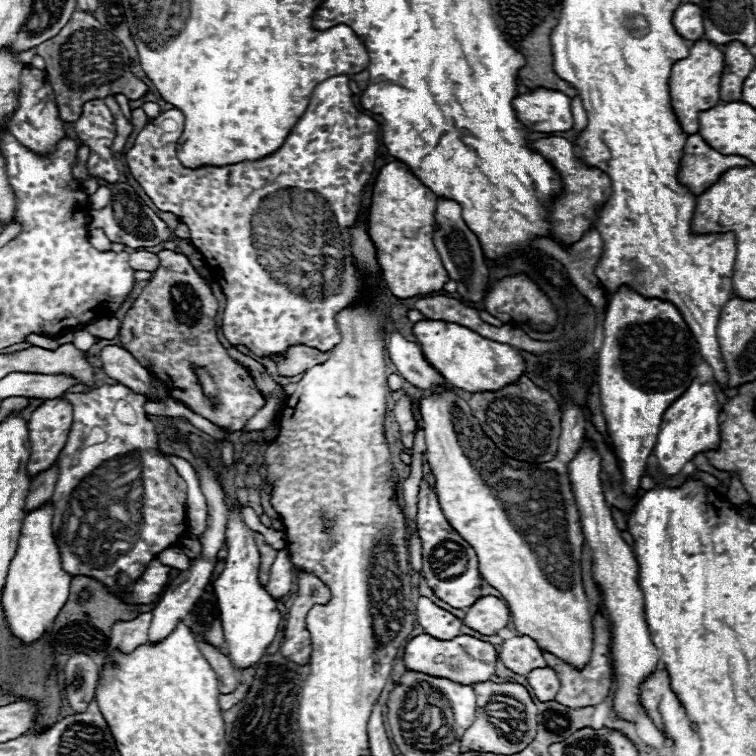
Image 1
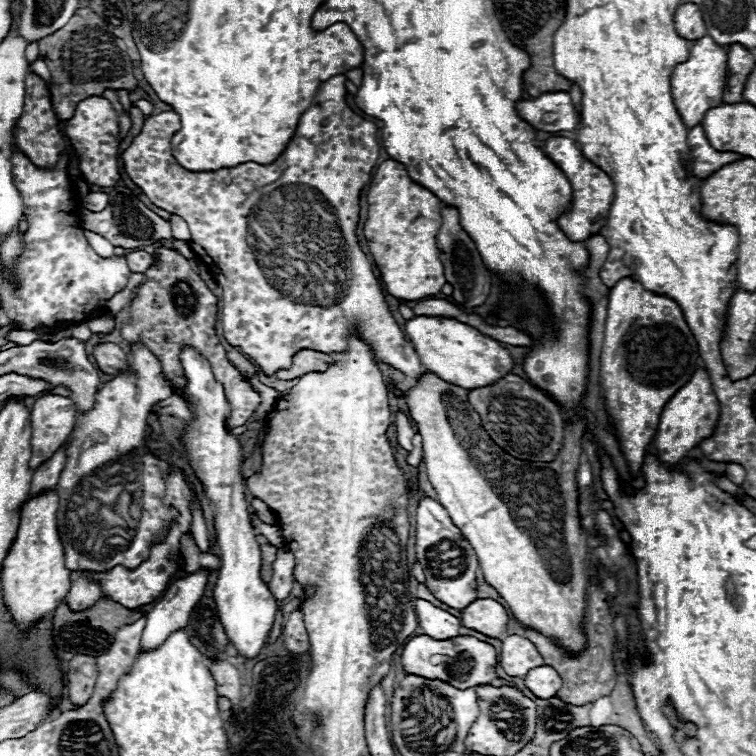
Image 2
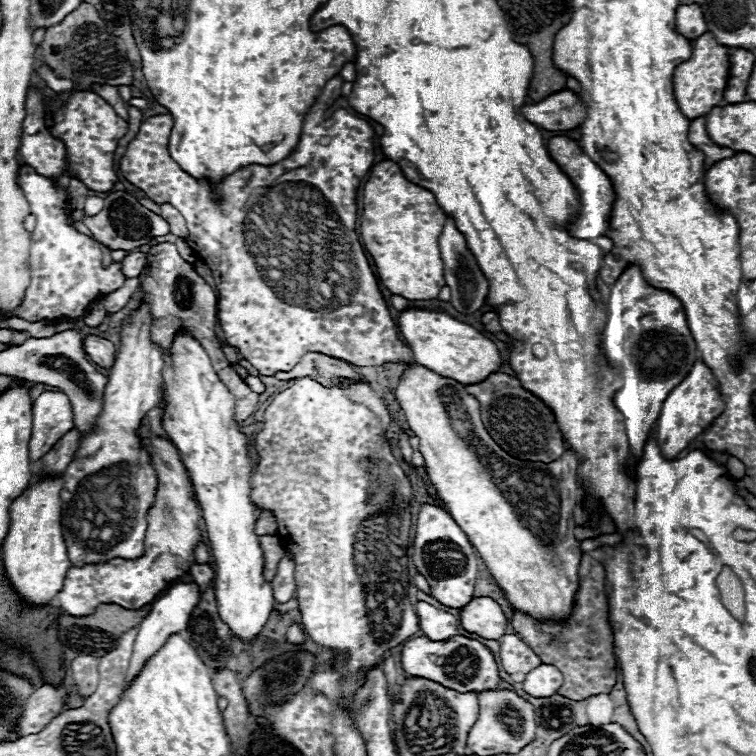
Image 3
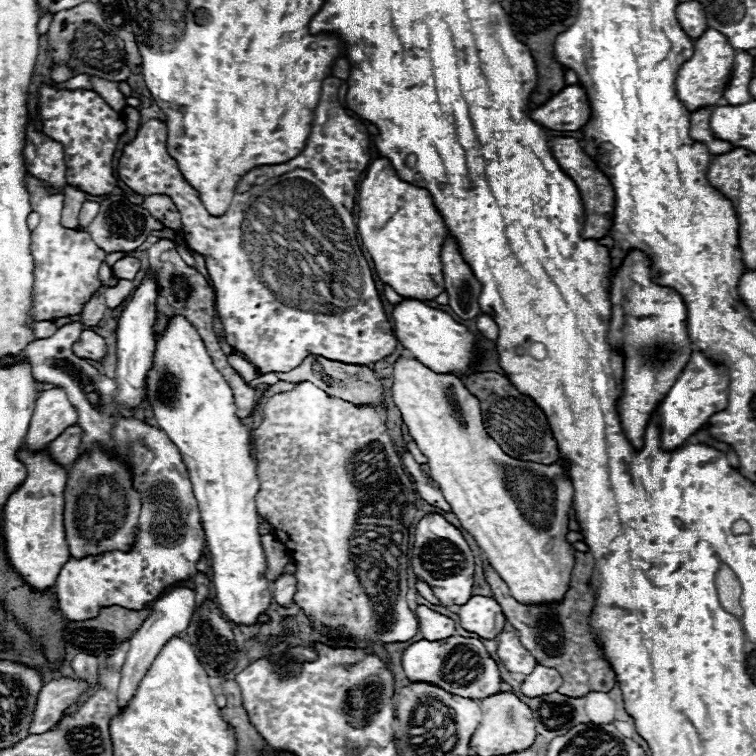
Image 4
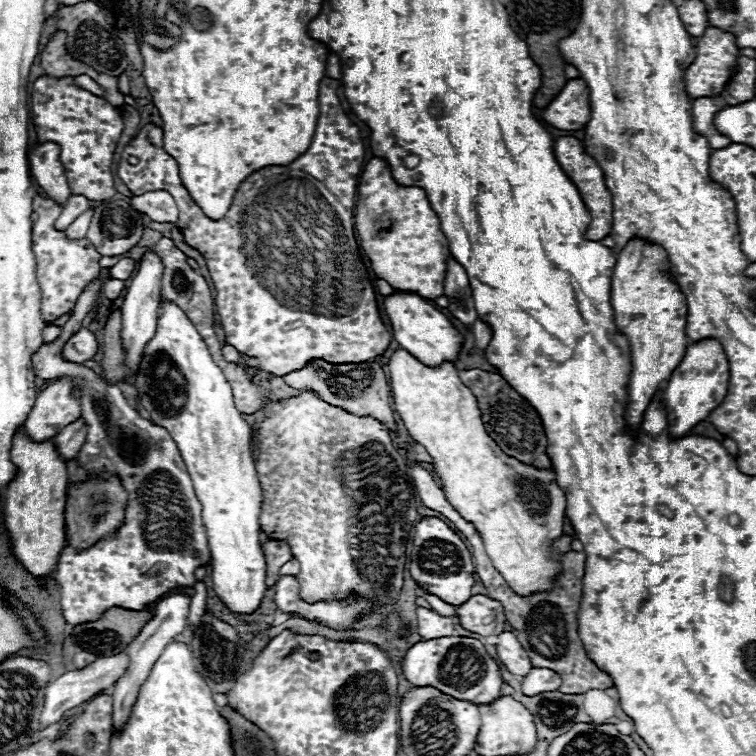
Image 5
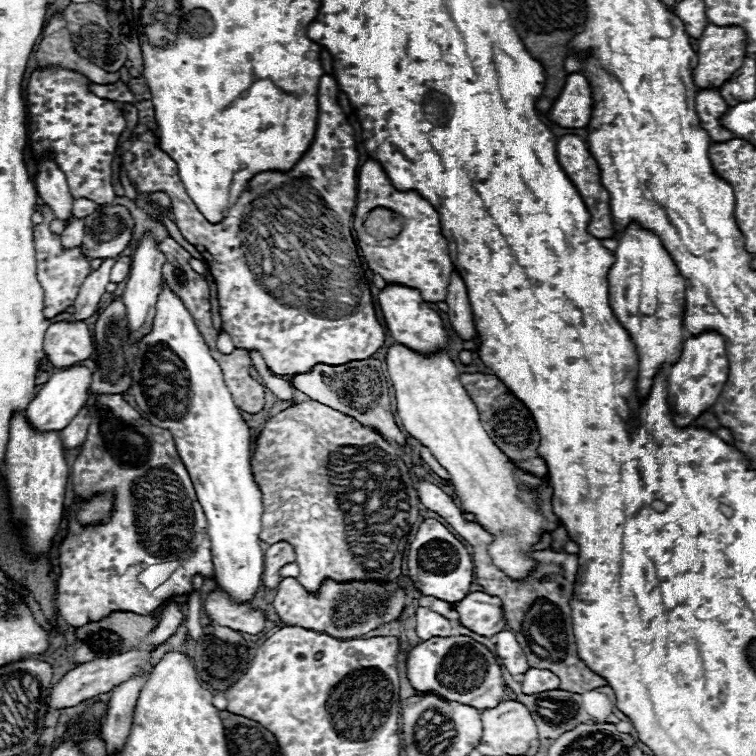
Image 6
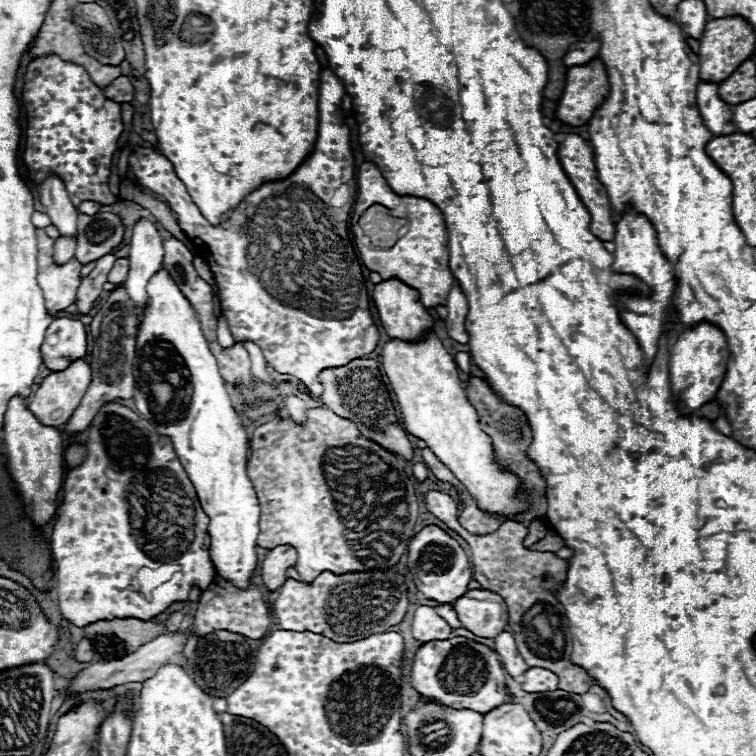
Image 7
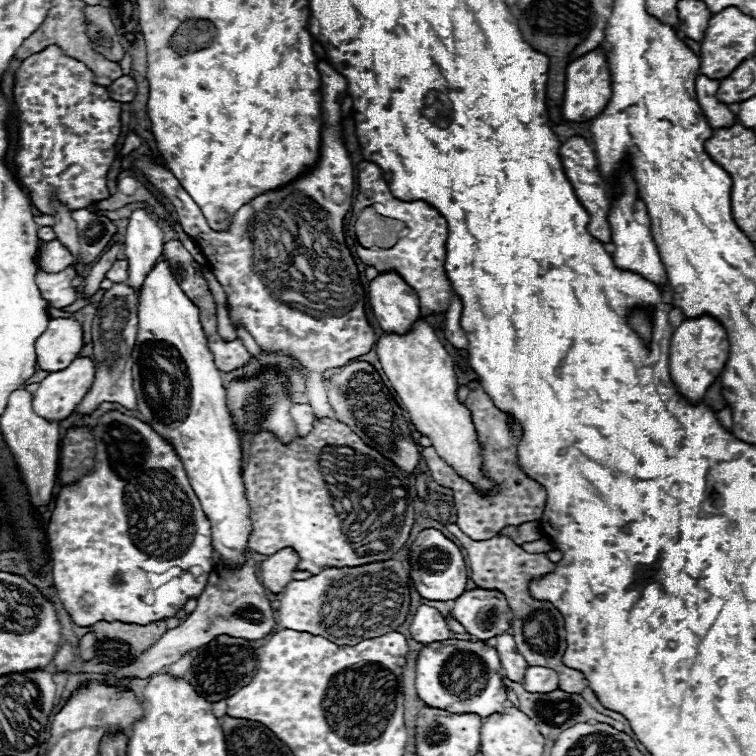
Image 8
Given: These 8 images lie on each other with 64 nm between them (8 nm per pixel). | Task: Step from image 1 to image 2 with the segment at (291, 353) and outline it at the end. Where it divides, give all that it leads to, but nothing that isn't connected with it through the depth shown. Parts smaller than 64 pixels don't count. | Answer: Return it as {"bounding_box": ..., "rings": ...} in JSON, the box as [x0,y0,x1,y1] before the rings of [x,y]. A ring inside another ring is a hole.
{"bounding_box":[276,350,334,380],"rings":[[[302,350],[302,352],[296,352],[294,358],[292,358],[292,366],[288,370],[278,370],[276,372],[276,378],[280,380],[292,380],[292,378],[298,378],[306,372],[324,372],[328,368],[328,364],[332,364],[334,358],[330,354],[324,354],[324,352],[316,352],[316,350]]]}

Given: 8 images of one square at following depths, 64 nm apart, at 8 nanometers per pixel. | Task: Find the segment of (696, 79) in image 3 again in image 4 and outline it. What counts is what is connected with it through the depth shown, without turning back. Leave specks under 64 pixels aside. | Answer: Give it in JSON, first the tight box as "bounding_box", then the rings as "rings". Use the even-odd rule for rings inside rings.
{"bounding_box":[676,28,736,112],"rings":[[[708,28],[700,38],[696,38],[694,56],[686,64],[682,64],[682,68],[678,70],[678,76],[676,76],[678,100],[682,100],[682,104],[686,106],[688,112],[694,112],[694,110],[706,108],[706,106],[716,106],[716,102],[722,98],[722,92],[732,76],[734,56],[736,56],[736,50],[728,44],[726,36],[722,36],[720,32],[716,32],[712,28]]]}

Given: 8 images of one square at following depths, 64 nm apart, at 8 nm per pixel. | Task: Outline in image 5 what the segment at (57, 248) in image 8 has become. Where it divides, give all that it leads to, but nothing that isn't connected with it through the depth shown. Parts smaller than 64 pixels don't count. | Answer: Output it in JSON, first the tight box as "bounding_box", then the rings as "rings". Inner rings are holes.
{"bounding_box":[66,208,94,238],"rings":[[[88,208],[86,212],[82,212],[82,214],[66,228],[68,238],[82,238],[82,236],[86,236],[86,230],[88,230],[88,224],[90,224],[90,220],[92,220],[92,214],[94,214],[94,208]]]}

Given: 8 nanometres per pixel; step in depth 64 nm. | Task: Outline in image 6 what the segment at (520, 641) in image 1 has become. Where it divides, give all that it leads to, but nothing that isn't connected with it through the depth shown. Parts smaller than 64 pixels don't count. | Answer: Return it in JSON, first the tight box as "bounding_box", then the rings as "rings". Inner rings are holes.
{"bounding_box":[496,630,530,674],"rings":[[[502,630],[500,634],[496,634],[498,642],[496,642],[496,656],[500,658],[502,666],[512,674],[524,674],[530,666],[528,666],[528,660],[526,660],[526,654],[522,652],[520,644],[516,642],[516,636],[514,632],[510,630]]]}

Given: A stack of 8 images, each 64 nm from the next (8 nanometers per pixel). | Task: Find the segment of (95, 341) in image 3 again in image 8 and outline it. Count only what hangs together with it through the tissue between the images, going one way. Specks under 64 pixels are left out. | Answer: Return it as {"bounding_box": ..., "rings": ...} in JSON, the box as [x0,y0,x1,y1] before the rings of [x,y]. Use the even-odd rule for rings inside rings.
{"bounding_box":[36,318,84,372],"rings":[[[52,318],[46,332],[36,342],[36,356],[38,356],[38,368],[48,372],[58,372],[58,368],[66,368],[80,354],[84,346],[84,332],[80,322],[72,318]]]}

